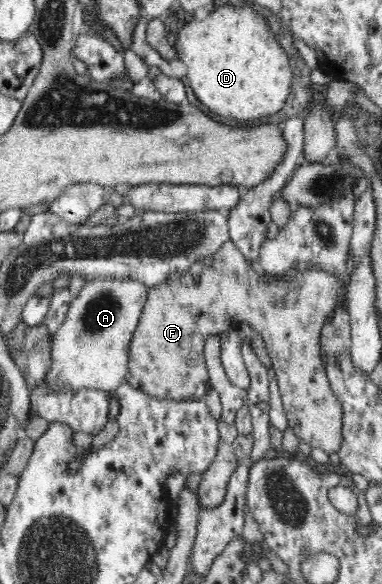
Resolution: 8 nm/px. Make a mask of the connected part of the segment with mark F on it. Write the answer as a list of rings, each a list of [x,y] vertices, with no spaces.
[[[233,241],[226,242],[224,246],[220,248],[213,256],[213,262],[211,266],[204,267],[200,276],[193,277],[189,271],[175,274],[170,276],[161,284],[150,287],[148,289],[147,299],[141,312],[139,323],[136,330],[133,332],[132,340],[129,348],[129,361],[128,370],[126,373],[126,382],[137,390],[145,392],[149,397],[154,397],[159,400],[170,400],[173,402],[191,402],[203,400],[205,394],[210,391],[210,377],[204,358],[205,342],[212,334],[222,336],[229,329],[234,329],[238,325],[246,324],[252,327],[265,342],[272,361],[272,373],[273,378],[278,383],[280,396],[282,397],[282,404],[287,414],[288,424],[291,429],[296,433],[298,439],[310,443],[311,446],[320,447],[328,454],[337,452],[342,442],[342,405],[341,402],[335,397],[335,394],[331,390],[328,377],[326,376],[326,368],[323,367],[320,357],[320,335],[321,327],[328,319],[329,313],[335,310],[337,303],[334,301],[335,297],[335,279],[330,274],[322,273],[319,269],[309,269],[304,271],[303,274],[297,273],[292,280],[269,280],[264,279],[251,268],[251,264],[245,259],[245,256],[241,254],[241,251],[233,244]]]

